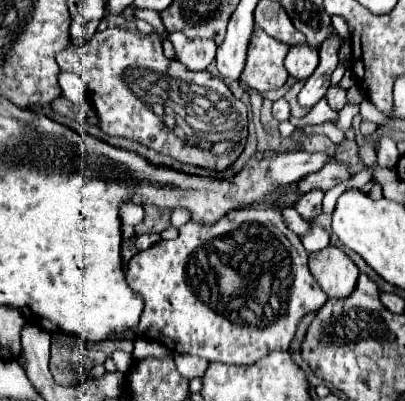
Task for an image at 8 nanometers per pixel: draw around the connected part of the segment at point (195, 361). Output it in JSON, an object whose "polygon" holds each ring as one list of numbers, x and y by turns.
{"polygon":[[176,354,174,360,176,360,176,366,182,372,182,376,186,376,188,380,192,380,196,376,202,376,206,372,206,368,208,368,208,362,204,358,200,358,200,356]]}

